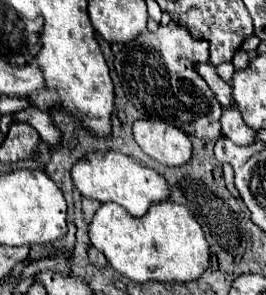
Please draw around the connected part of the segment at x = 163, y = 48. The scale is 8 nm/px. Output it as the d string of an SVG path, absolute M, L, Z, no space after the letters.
M171 22L169 26L159 26L157 32L145 30L135 40L127 42L115 56L115 70L127 100L145 118L151 116L167 120L179 130L201 140L217 140L221 136L219 118L223 108L213 98L213 92L205 80L201 80L201 76L195 72L195 64L199 62L209 62L209 44L205 40L193 40L189 30L177 22Z

